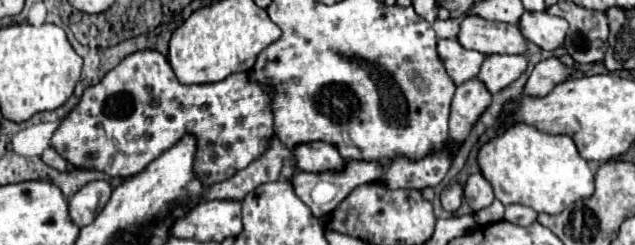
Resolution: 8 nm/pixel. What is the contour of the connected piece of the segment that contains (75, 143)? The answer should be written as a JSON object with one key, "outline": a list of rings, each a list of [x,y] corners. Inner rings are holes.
{"outline":[[[156,50],[134,52],[126,56],[114,70],[110,70],[96,86],[86,88],[78,106],[66,116],[66,120],[54,132],[54,150],[76,168],[100,170],[108,176],[126,178],[130,174],[138,174],[140,170],[144,170],[146,162],[152,162],[164,150],[172,148],[186,132],[192,132],[198,138],[194,168],[198,178],[206,186],[222,182],[238,170],[244,170],[252,160],[256,160],[264,152],[266,142],[274,134],[274,130],[272,112],[268,108],[268,90],[262,84],[250,82],[248,74],[240,72],[214,84],[184,86],[174,76],[174,70],[162,62],[168,60]]]}

